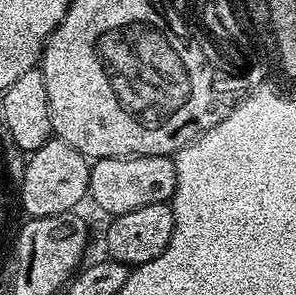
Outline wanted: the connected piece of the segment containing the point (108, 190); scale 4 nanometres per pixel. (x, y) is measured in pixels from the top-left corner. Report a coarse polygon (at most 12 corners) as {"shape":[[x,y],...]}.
{"shape":[[100,157],[89,200],[114,217],[169,202],[174,157]]}

